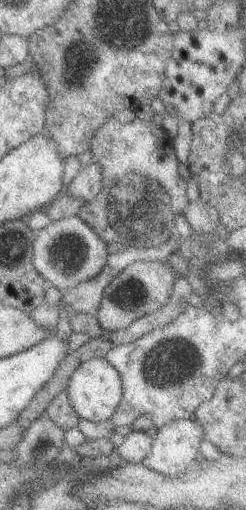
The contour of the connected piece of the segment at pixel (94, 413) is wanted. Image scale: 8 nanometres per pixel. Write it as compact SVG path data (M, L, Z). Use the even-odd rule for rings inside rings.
M91 358L82 361L67 380L64 390L69 398L73 413L79 420L101 422L107 420L118 406L122 387L119 374L105 361L105 358Z

